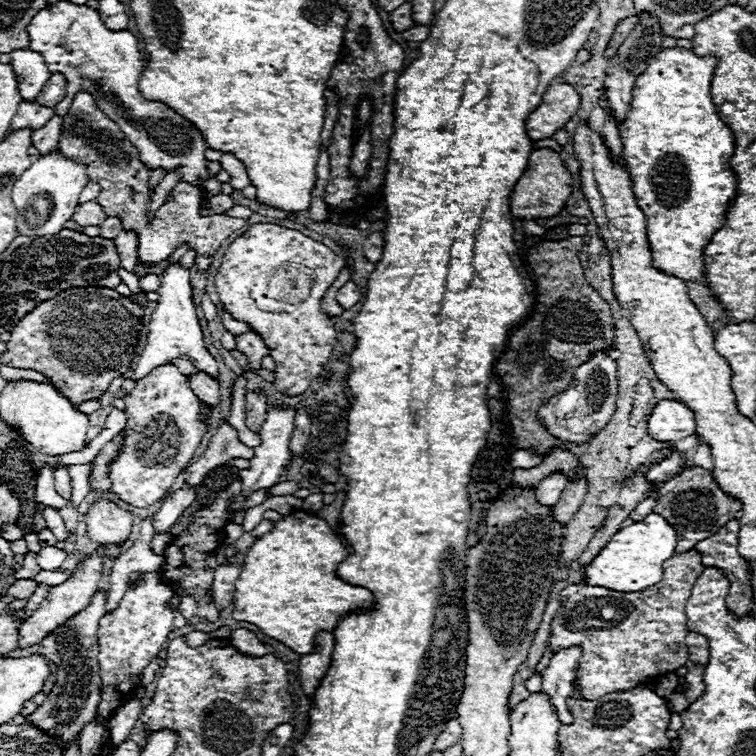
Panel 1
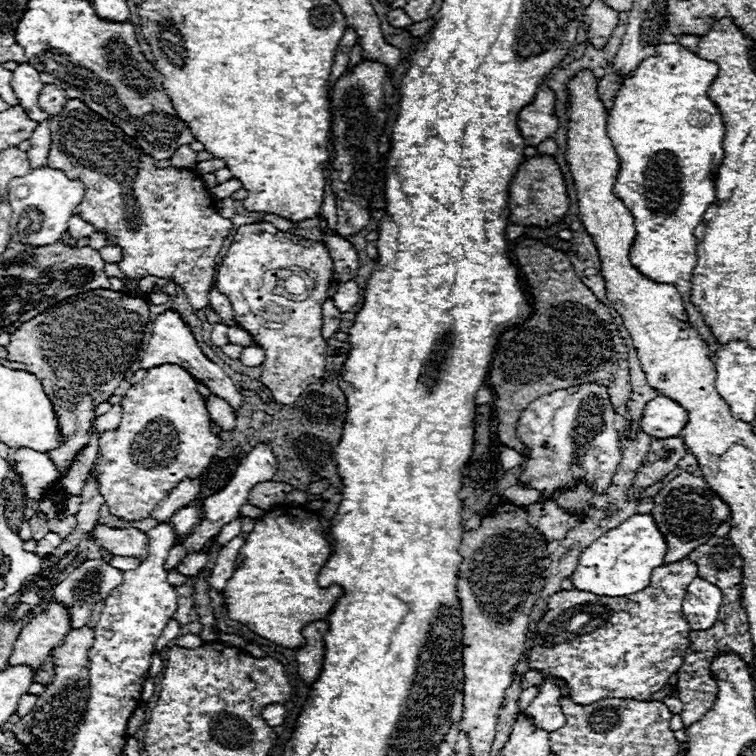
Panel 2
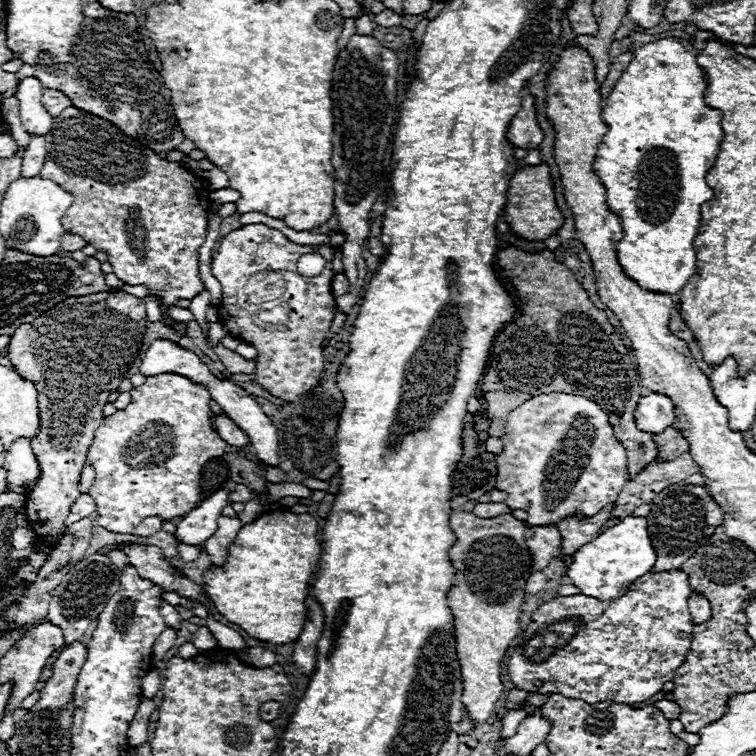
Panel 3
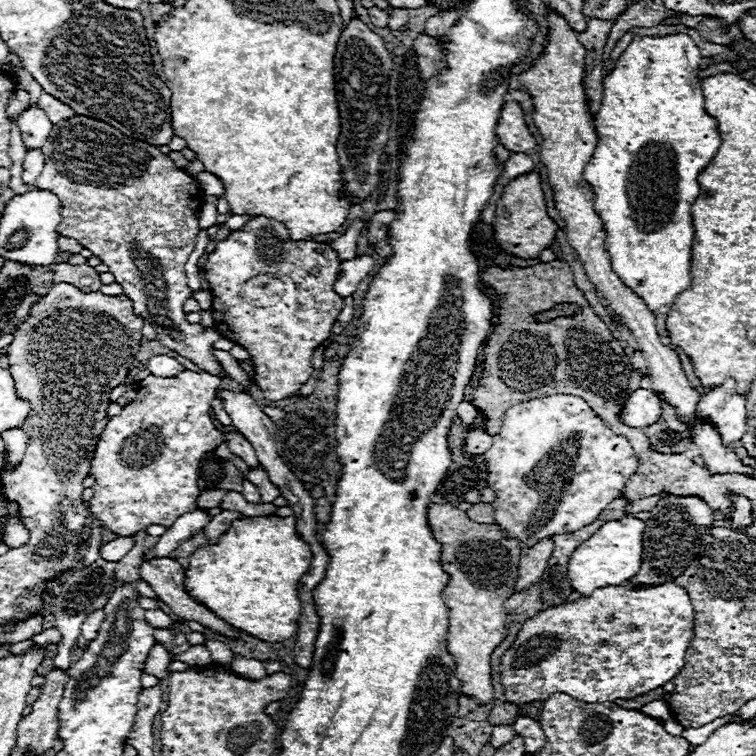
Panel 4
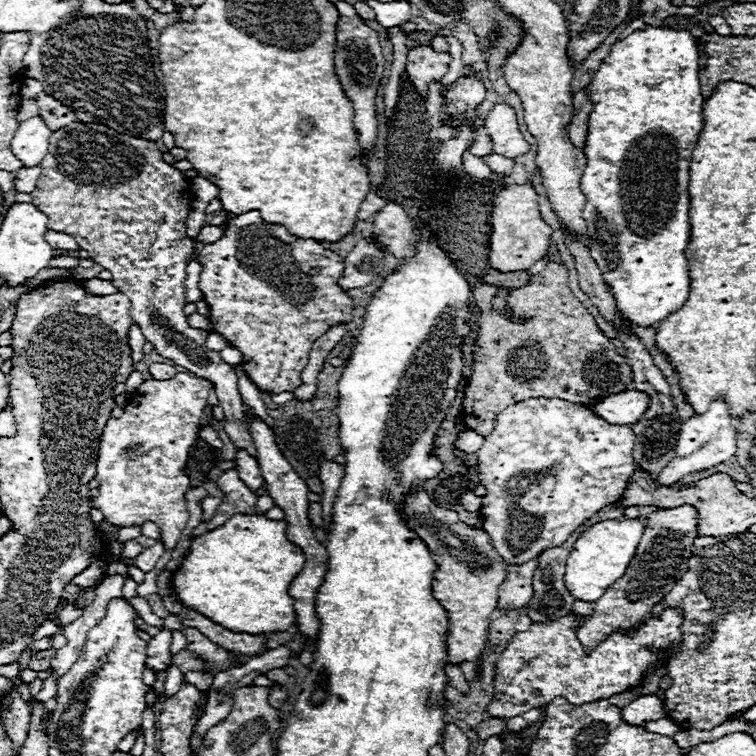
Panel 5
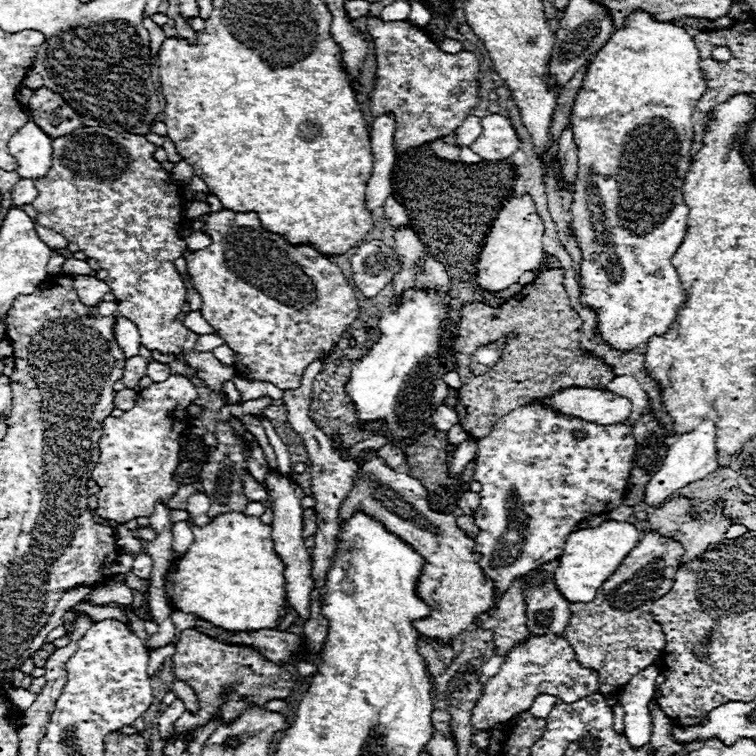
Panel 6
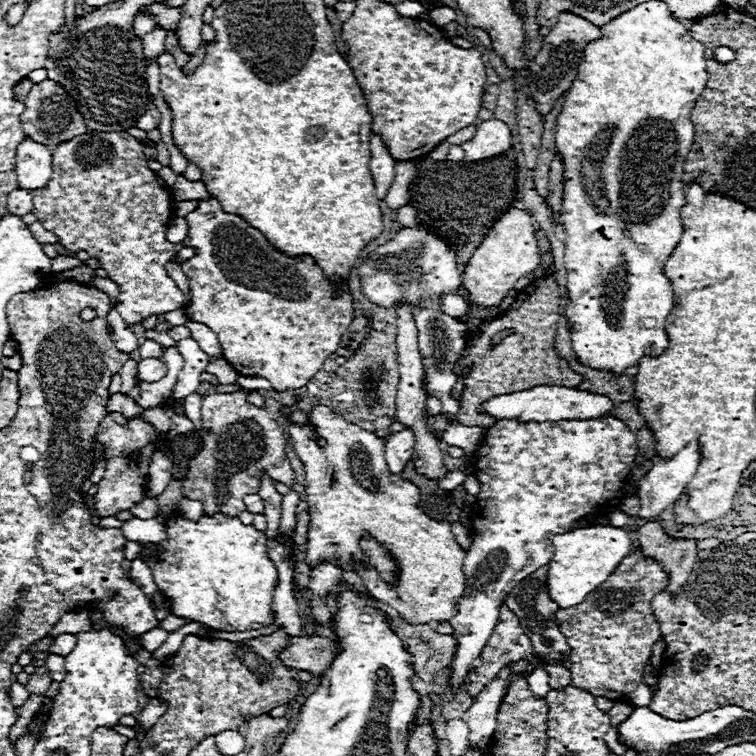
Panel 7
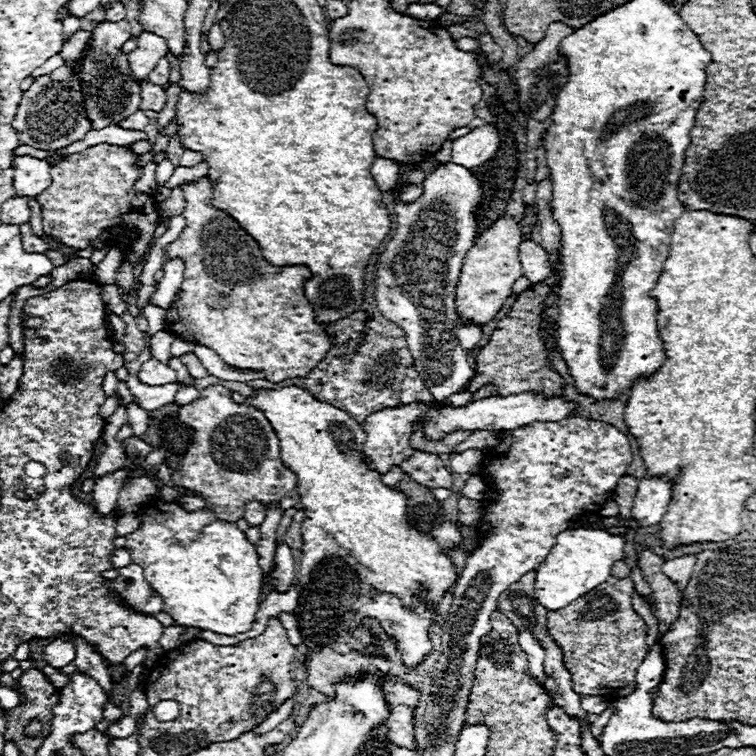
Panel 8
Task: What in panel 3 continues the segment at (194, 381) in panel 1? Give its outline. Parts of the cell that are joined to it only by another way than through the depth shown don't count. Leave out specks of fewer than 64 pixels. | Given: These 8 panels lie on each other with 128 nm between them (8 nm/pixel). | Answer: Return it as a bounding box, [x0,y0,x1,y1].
[214,414,248,446]

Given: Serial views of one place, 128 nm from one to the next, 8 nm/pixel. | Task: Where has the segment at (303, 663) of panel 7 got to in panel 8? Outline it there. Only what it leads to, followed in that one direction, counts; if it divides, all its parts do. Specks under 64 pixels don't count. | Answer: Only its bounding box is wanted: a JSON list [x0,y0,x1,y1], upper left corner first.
[304,646,376,698]

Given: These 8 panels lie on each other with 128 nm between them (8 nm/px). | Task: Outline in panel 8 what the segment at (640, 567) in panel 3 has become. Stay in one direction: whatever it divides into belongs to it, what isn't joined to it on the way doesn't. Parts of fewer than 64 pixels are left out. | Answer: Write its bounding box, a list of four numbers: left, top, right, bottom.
[536,528,626,610]

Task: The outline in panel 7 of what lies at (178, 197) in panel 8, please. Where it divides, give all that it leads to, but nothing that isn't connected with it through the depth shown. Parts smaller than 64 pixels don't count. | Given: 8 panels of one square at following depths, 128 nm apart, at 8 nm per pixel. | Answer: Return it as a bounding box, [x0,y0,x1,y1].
[172,200,198,218]

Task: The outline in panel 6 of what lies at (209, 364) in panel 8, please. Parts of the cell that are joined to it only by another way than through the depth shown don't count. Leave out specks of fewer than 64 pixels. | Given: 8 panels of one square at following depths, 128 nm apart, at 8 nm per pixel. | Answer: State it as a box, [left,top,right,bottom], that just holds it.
[184,312,214,334]

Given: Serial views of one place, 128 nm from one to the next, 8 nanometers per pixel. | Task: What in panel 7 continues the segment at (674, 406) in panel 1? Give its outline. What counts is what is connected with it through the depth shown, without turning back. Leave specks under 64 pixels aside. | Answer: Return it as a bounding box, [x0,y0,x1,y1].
[482,386,614,422]

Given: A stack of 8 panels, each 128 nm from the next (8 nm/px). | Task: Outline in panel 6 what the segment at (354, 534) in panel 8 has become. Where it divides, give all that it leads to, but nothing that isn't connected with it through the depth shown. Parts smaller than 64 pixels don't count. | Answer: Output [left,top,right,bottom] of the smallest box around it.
[340,452,494,644]

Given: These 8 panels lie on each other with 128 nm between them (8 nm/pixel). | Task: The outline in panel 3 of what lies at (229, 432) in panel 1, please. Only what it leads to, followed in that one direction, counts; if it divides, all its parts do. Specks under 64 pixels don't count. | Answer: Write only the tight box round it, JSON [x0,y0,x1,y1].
[136,516,164,536]

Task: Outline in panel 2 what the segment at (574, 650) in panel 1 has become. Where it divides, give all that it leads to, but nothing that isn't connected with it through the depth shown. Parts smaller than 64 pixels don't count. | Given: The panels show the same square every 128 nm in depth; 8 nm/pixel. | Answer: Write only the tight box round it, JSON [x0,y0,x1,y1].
[528,676,566,732]

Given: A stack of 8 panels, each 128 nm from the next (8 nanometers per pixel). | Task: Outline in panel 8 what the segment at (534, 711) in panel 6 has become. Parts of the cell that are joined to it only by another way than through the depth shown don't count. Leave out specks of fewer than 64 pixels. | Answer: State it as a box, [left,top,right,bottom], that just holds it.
[520,632,548,686]

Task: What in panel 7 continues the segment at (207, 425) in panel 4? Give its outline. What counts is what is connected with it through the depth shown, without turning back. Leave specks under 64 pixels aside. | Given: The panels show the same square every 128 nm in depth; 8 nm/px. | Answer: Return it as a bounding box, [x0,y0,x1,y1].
[94,348,184,518]

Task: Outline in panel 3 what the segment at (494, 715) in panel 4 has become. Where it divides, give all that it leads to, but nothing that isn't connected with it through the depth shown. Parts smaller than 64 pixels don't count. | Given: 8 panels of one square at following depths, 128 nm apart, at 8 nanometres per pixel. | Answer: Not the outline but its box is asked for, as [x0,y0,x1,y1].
[506,688,526,710]

